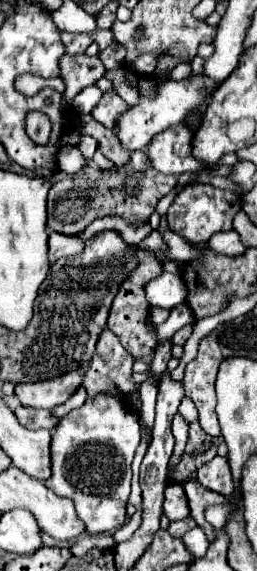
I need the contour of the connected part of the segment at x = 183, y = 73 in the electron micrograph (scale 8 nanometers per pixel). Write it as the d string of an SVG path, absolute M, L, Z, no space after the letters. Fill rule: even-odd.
M178 63L178 65L168 73L166 79L172 79L172 81L184 81L184 79L188 79L190 75L192 75L190 63Z

